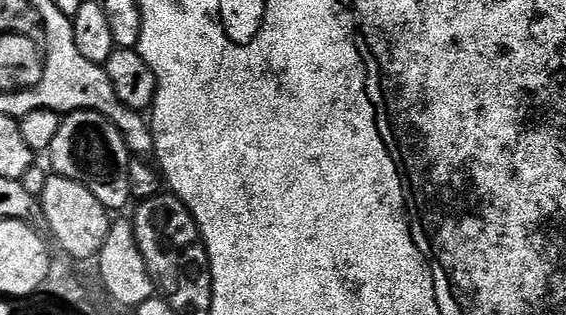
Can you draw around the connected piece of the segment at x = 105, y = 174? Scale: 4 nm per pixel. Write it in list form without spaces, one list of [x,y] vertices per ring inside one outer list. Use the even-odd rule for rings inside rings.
[[[72,111],[60,122],[57,137],[49,152],[54,174],[64,175],[89,189],[108,211],[119,213],[126,203],[132,202],[129,189],[129,165],[132,154],[121,133],[105,117],[95,111]]]

